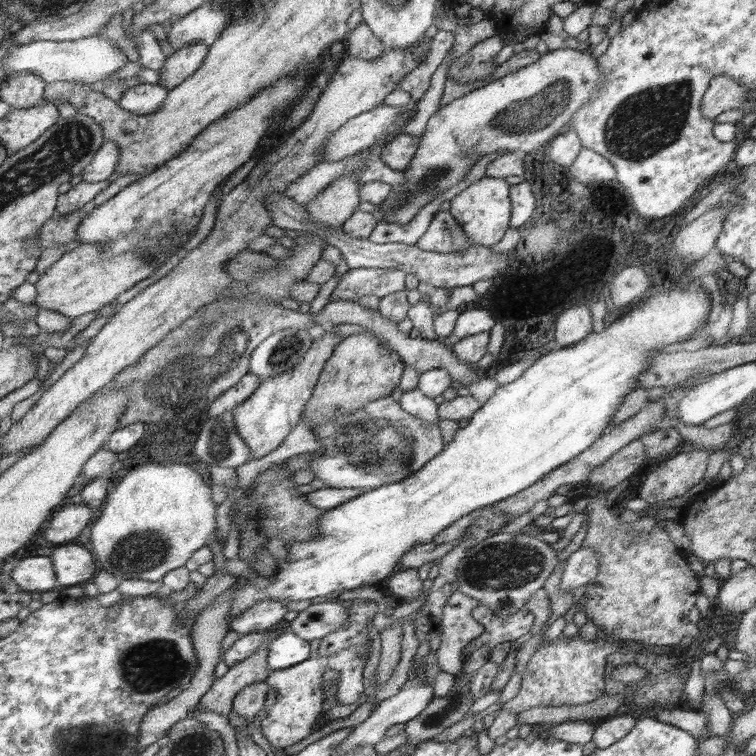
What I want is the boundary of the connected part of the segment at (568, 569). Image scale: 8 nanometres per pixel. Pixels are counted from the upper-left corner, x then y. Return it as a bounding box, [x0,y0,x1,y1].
[558,548,600,593]

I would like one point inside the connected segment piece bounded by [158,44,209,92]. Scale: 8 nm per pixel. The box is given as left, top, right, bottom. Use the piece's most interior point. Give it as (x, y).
(183, 63)

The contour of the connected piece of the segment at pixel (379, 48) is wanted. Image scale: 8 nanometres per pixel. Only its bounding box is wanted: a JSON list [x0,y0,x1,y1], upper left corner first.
[344,22,387,60]

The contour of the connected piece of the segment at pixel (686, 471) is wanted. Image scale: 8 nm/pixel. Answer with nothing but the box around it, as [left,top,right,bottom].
[639,447,711,503]

